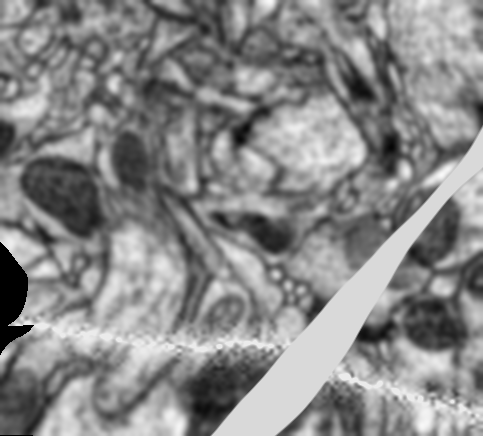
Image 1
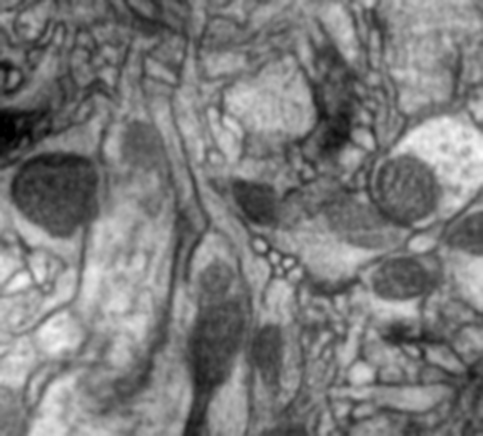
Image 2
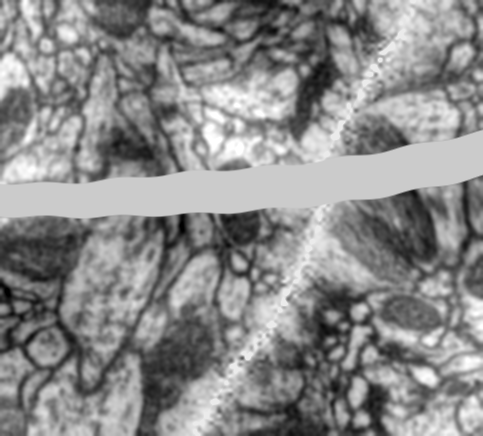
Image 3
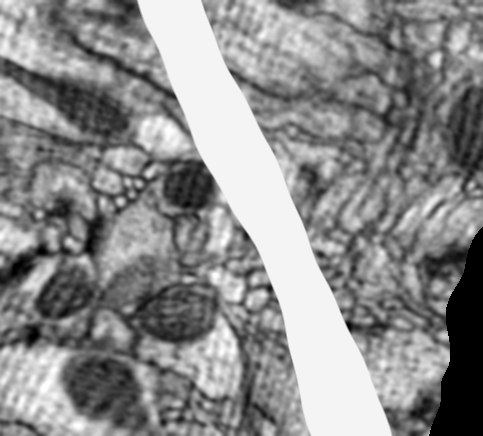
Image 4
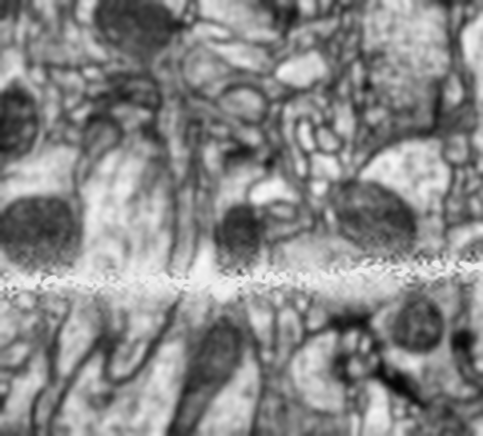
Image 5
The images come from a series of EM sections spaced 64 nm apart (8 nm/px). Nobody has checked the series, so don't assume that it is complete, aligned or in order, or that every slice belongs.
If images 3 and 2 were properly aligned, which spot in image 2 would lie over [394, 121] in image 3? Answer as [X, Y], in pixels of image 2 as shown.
[425, 157]

